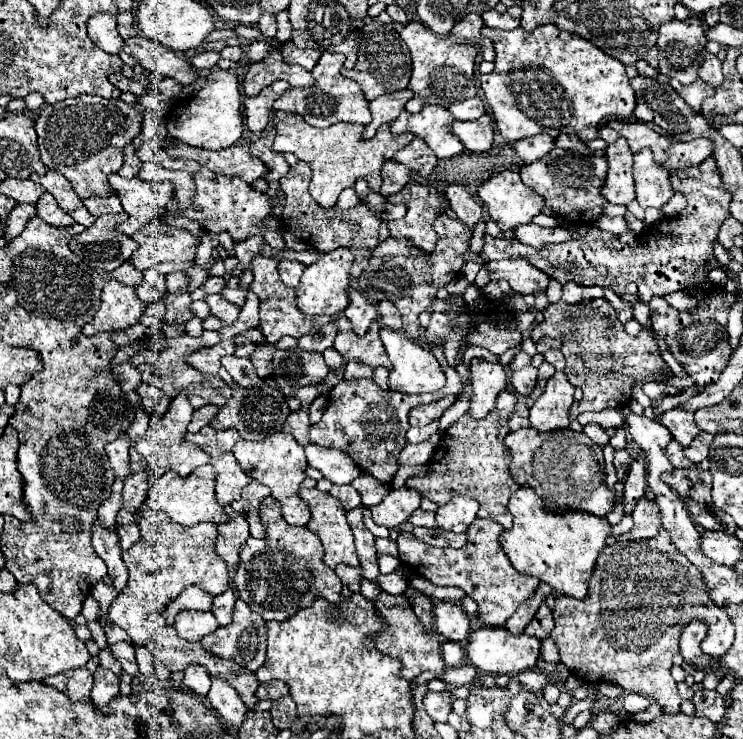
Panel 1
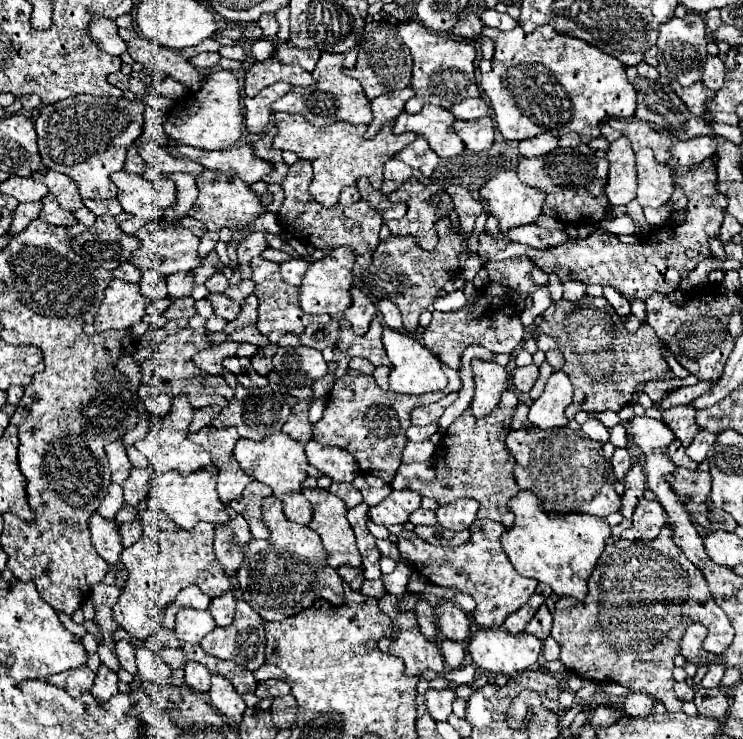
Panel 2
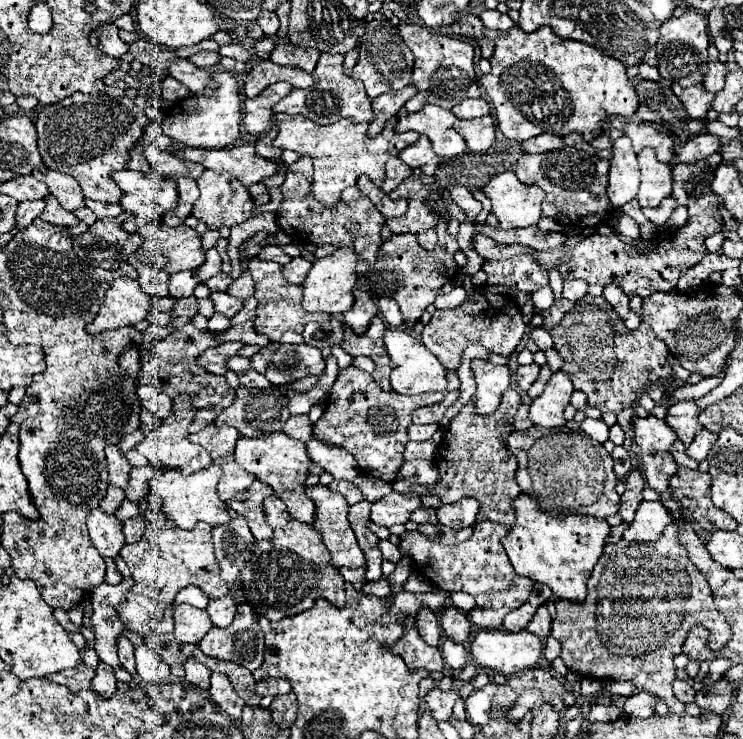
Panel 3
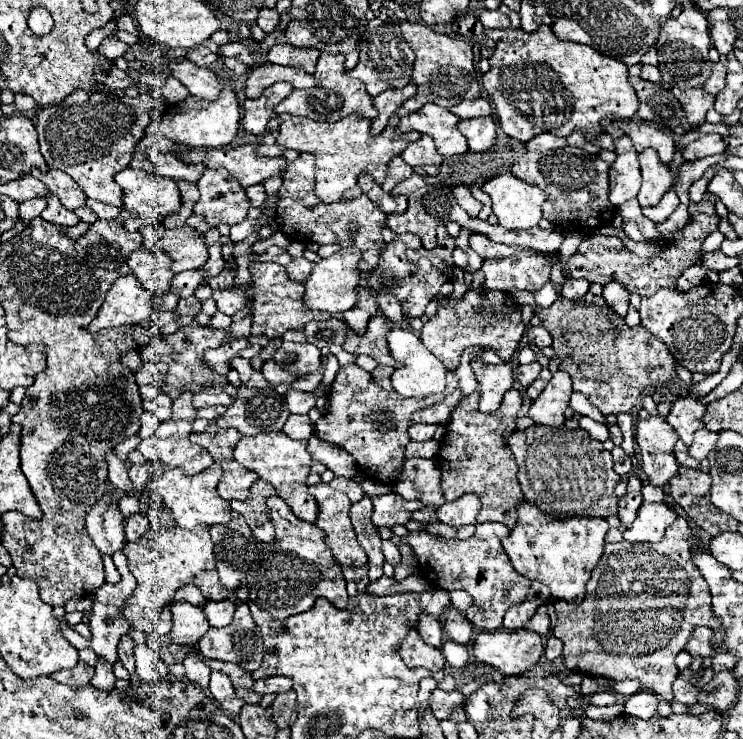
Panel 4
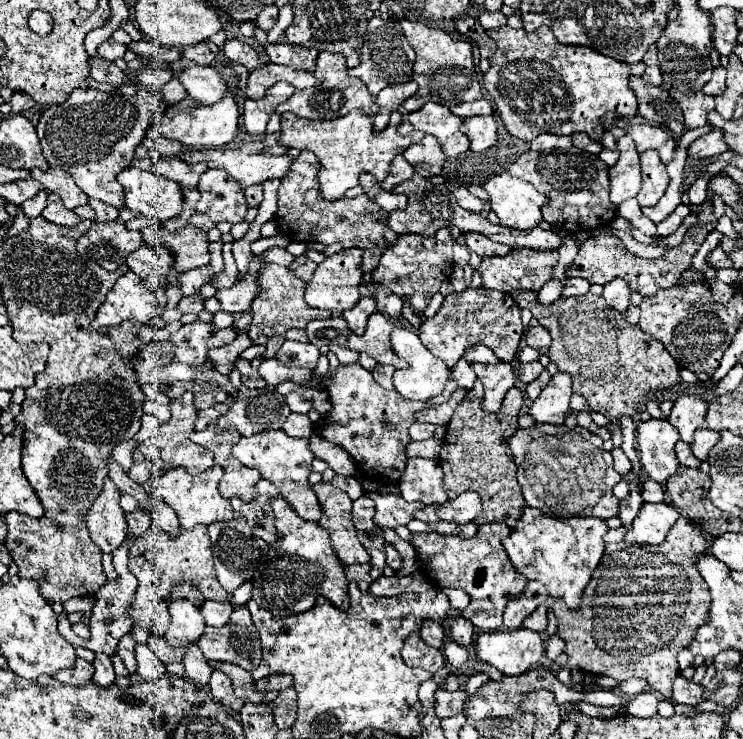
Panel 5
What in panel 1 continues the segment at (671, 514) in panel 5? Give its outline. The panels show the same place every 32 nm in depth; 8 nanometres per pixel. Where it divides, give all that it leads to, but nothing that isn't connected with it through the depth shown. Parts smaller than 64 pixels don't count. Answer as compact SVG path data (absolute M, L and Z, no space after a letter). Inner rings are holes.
M640 498L632 510L632 518L634 518L634 530L626 532L624 538L626 540L642 540L642 538L652 538L656 536L660 524L660 516L658 516L658 508L656 502L650 502L646 498Z

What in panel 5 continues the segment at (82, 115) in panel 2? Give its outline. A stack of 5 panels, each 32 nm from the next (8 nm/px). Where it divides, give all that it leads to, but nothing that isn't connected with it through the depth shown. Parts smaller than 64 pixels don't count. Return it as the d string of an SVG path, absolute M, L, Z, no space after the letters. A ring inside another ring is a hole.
M94 88L76 90L66 98L66 102L50 106L40 114L36 130L38 130L42 154L52 168L62 168L64 172L68 172L88 198L100 200L116 208L124 208L124 192L120 184L116 182L116 174L120 174L124 168L130 166L136 146L144 140L148 126L154 122L152 114L158 116L162 110L164 110L162 96L152 94L152 90L146 90L146 88L138 88L134 96L124 96L116 92L100 92Z

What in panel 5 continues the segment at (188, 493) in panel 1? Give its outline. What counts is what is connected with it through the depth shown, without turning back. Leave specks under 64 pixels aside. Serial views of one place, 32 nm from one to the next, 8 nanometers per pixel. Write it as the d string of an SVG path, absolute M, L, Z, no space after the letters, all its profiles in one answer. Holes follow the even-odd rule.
M212 466L208 470L204 470L202 474L184 474L182 468L174 468L164 472L160 478L156 478L154 482L148 484L148 490L152 496L162 498L176 514L178 514L178 522L182 528L192 530L196 524L214 524L214 522L226 522L232 520L234 510L230 506L228 500L224 500L218 494L218 482L222 478L220 466Z

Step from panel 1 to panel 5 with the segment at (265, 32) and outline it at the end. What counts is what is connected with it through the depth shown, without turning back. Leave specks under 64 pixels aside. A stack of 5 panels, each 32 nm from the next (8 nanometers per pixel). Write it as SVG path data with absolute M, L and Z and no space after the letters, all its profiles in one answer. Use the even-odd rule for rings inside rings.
M268 6L268 8L264 8L264 10L258 14L256 24L258 24L262 30L268 32L268 30L276 24L276 20L278 20L278 8L276 8L276 6Z

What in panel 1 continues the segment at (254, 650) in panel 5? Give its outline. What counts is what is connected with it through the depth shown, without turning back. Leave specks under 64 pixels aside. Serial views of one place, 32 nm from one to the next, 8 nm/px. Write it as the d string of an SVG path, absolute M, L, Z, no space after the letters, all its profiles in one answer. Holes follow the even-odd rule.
M238 600L236 610L234 610L234 620L228 626L222 626L216 632L204 636L200 642L208 652L212 652L212 654L216 654L220 658L236 660L240 666L248 668L250 672L256 672L266 660L266 632L268 630L266 630L264 618L260 618L242 600Z

